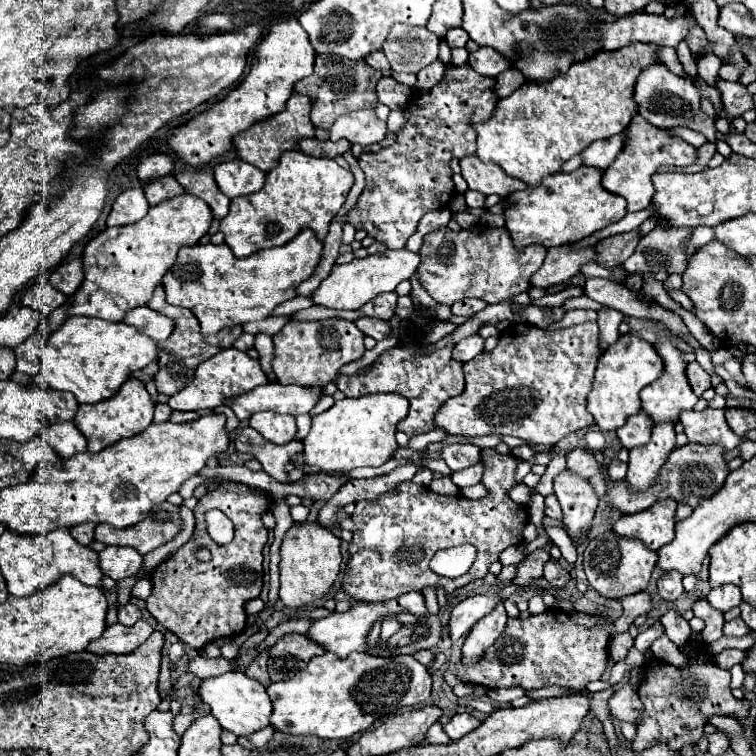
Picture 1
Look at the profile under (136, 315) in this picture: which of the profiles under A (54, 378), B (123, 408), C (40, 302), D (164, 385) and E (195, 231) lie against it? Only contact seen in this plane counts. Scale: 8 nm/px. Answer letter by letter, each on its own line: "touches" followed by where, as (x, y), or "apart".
A: touches (140, 331)
B: apart
C: apart
D: touches (163, 315)
E: touches (132, 308)

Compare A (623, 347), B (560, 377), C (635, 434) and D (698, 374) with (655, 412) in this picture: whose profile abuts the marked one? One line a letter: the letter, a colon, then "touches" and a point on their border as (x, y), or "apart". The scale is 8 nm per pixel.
A: touches (656, 378)
B: apart
C: touches (648, 414)
D: touches (689, 382)

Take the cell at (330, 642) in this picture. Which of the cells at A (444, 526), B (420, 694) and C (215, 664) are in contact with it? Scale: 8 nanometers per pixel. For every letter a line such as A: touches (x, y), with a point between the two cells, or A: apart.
A: touches (388, 599)
B: touches (366, 652)
C: apart

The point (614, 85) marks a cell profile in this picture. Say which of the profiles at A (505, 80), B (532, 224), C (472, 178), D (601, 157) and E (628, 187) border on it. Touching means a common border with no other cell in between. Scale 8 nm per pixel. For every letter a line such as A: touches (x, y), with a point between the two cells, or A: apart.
A: touches (514, 90)
B: touches (542, 178)
C: touches (502, 169)
D: touches (601, 139)
E: touches (630, 122)

